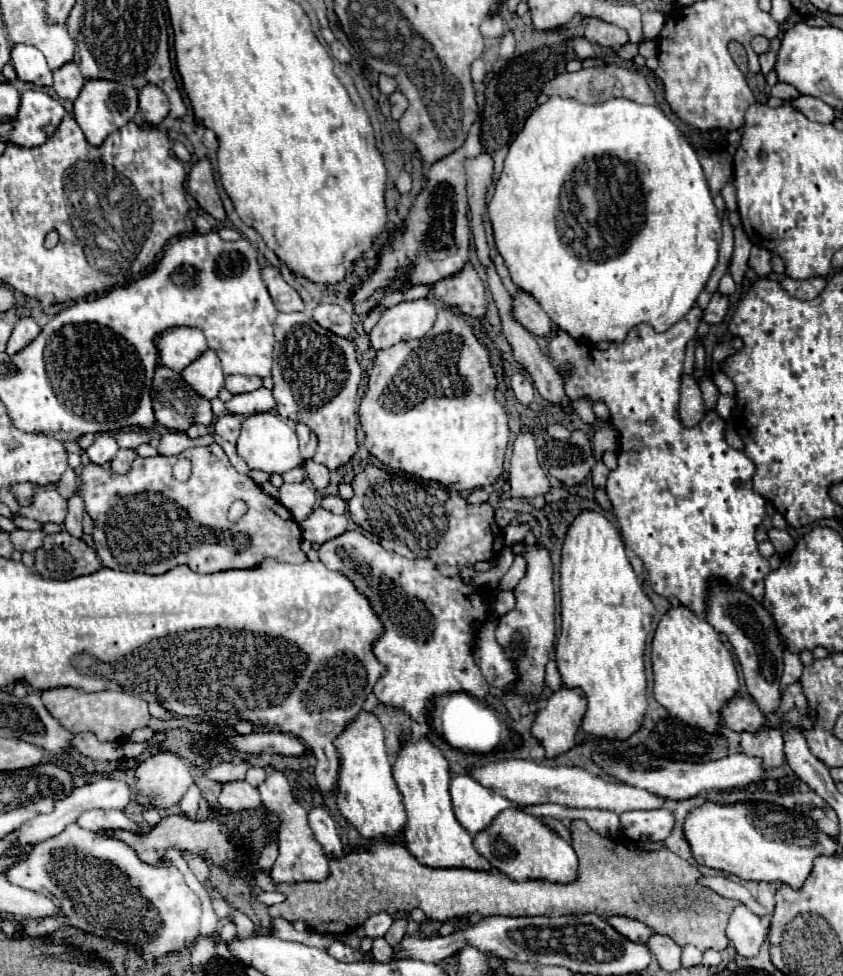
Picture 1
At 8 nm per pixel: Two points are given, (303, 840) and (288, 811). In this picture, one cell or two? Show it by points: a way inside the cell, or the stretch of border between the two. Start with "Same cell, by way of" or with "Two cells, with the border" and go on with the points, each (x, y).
Same cell, by way of (298, 826)

